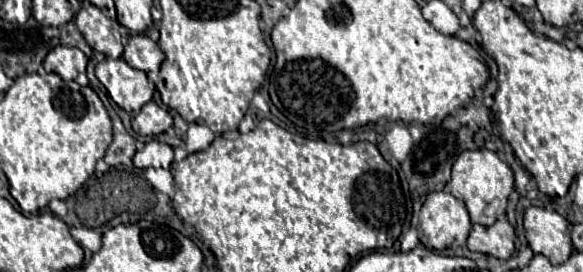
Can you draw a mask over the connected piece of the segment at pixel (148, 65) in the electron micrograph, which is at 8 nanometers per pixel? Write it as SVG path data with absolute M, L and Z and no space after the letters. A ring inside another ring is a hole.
M131 35L124 45L123 59L145 73L157 73L165 55L159 45L147 35Z

